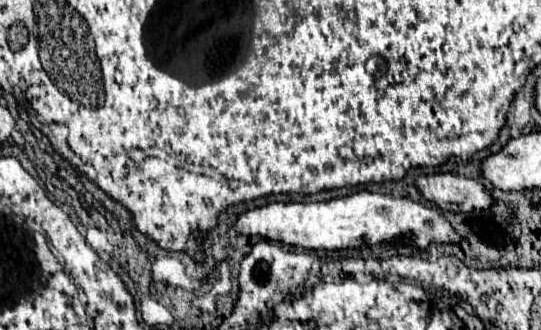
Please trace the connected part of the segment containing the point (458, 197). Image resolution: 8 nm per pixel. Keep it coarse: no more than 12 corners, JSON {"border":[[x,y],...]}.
{"border":[[419,175],[415,187],[443,211],[489,209],[481,181]]}

